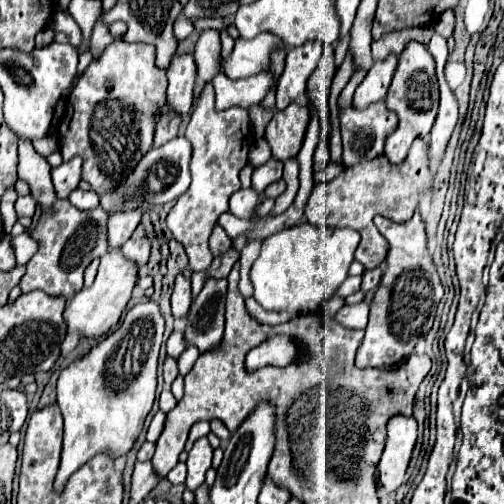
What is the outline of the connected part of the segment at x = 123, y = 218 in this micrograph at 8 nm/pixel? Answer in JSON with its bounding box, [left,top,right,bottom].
[108,210,144,248]

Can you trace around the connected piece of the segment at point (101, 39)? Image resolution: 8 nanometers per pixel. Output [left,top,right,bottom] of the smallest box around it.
[90,22,112,58]

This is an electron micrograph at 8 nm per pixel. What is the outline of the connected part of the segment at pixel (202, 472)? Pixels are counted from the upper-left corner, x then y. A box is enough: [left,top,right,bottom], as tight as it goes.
[186,436,212,490]

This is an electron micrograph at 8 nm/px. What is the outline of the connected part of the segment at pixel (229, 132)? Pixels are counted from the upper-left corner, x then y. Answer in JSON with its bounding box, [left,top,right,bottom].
[166,82,248,272]

